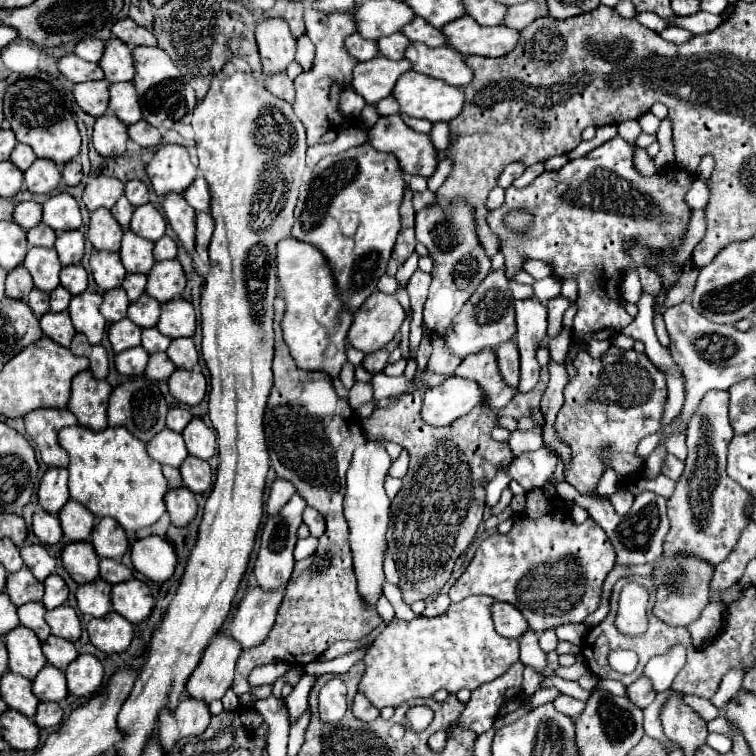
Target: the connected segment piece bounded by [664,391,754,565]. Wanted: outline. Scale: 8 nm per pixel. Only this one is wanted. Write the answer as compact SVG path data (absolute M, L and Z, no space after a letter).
M708 391L688 421L688 457L686 469L668 499L670 533L664 543L664 555L690 553L712 565L724 561L750 523L748 503L754 499L742 485L726 475L726 453L734 431L728 421L728 391Z

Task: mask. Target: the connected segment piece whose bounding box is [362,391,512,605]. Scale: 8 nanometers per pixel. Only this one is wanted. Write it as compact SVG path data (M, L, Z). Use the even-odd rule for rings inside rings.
M414 391L402 395L394 405L374 411L362 421L366 439L398 443L410 451L410 469L402 479L402 489L392 501L386 533L388 553L396 561L400 575L398 587L408 605L438 593L446 585L454 561L472 543L476 529L482 523L486 509L482 481L494 479L498 467L512 461L508 443L498 443L490 435L496 415L486 405L476 405L472 413L456 419L448 427L430 427L422 423L420 407L422 395Z

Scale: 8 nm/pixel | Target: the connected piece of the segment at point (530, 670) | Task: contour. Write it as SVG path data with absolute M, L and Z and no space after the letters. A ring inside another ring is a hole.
M524 667L524 697L532 695L534 691L538 691L538 679L540 679L540 673L534 669L534 667Z

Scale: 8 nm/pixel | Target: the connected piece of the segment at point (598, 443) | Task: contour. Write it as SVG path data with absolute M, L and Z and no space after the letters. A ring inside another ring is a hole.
M610 347L600 359L594 359L586 353L586 349L580 349L580 353L574 357L574 367L578 373L574 379L568 381L564 389L564 405L556 415L554 429L556 435L572 449L572 461L564 471L566 483L576 487L580 493L594 495L594 487L600 481L606 467L616 469L624 479L640 475L644 461L638 459L634 451L642 437L656 433L660 427L660 417L666 401L666 379L664 373L660 373L644 353L636 353L634 349L622 351L618 347Z

